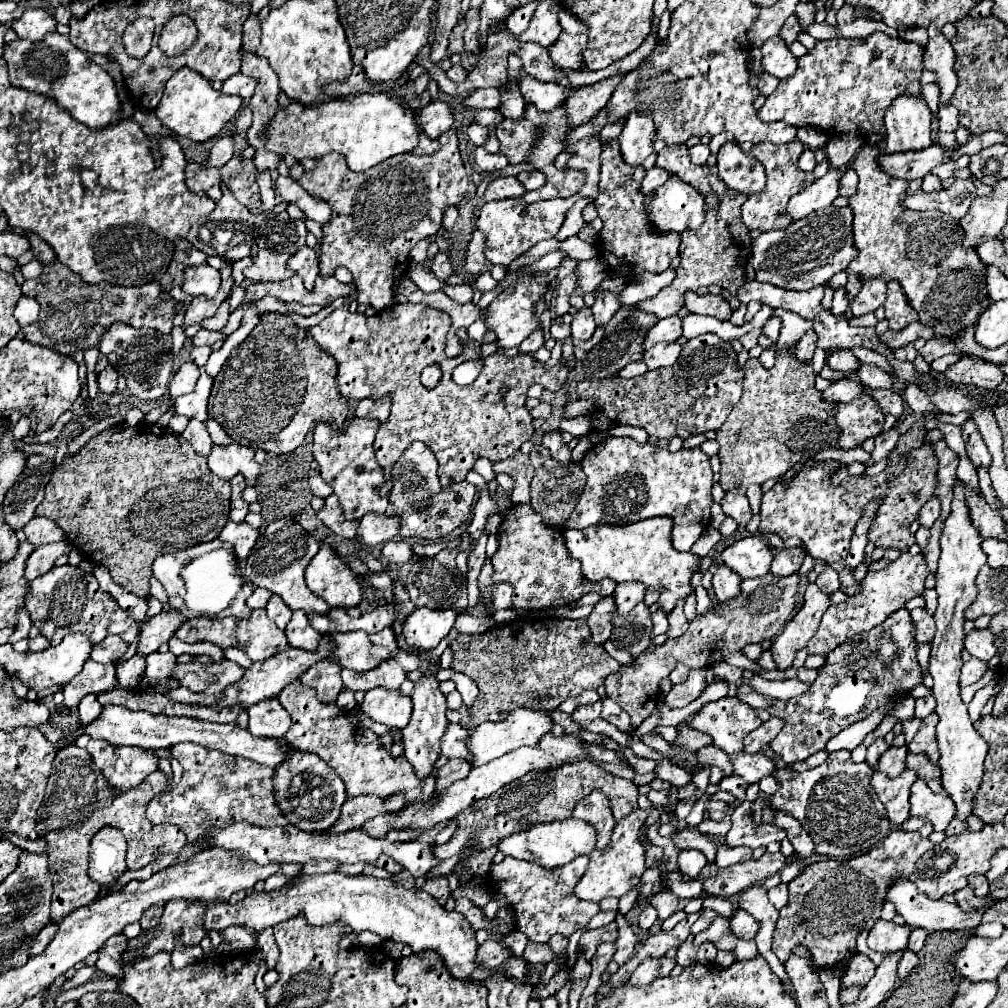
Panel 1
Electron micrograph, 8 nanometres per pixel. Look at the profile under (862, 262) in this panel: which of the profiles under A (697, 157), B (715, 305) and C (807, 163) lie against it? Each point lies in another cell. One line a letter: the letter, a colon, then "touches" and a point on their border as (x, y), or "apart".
A: apart
B: apart
C: apart

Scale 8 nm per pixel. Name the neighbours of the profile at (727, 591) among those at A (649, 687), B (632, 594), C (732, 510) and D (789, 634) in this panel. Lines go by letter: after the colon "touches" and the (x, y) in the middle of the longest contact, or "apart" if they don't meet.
A: touches (735, 597)
B: apart
C: apart
D: apart

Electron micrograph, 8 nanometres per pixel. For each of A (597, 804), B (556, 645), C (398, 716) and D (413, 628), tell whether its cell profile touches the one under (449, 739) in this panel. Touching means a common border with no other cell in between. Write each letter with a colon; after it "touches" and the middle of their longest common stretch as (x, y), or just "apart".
A: apart
B: touches (459, 724)
C: apart
D: apart

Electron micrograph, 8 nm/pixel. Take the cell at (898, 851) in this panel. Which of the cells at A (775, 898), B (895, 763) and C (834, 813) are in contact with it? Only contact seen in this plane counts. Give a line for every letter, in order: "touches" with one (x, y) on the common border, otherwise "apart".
A: touches (788, 897)
B: apart
C: touches (863, 853)

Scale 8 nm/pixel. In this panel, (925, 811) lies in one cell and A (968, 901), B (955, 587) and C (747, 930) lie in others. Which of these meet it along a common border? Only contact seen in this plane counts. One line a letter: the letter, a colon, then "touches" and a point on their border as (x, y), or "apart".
A: apart
B: touches (954, 804)
C: apart

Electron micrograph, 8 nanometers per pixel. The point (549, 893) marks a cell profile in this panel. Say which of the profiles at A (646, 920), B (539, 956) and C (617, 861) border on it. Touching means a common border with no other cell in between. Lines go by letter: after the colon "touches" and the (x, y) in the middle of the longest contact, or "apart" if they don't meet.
A: apart
B: touches (537, 941)
C: touches (580, 880)

